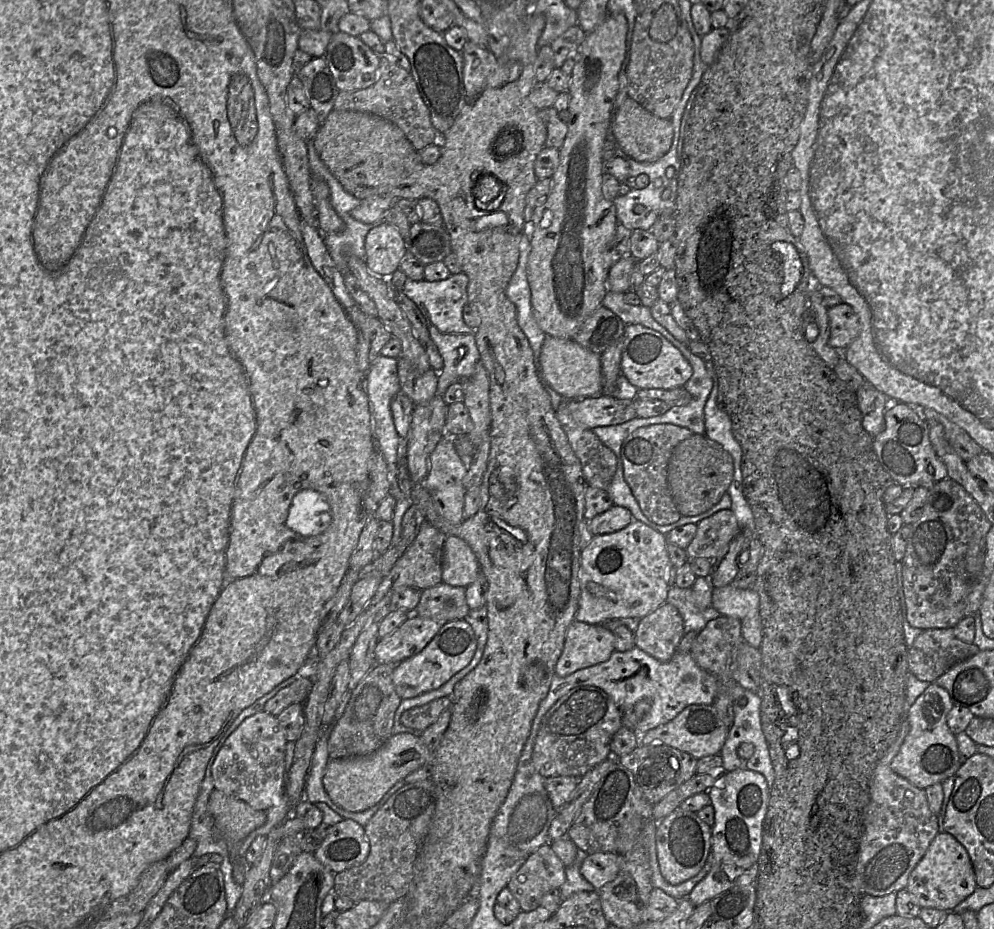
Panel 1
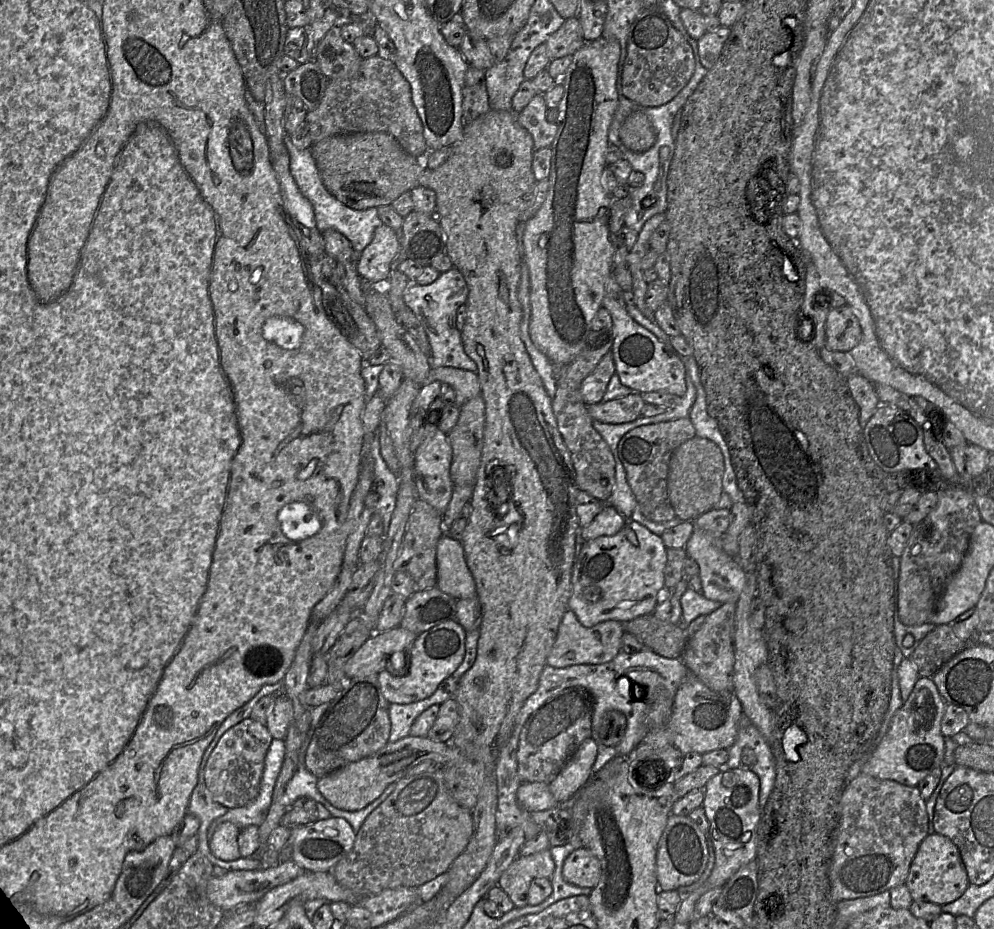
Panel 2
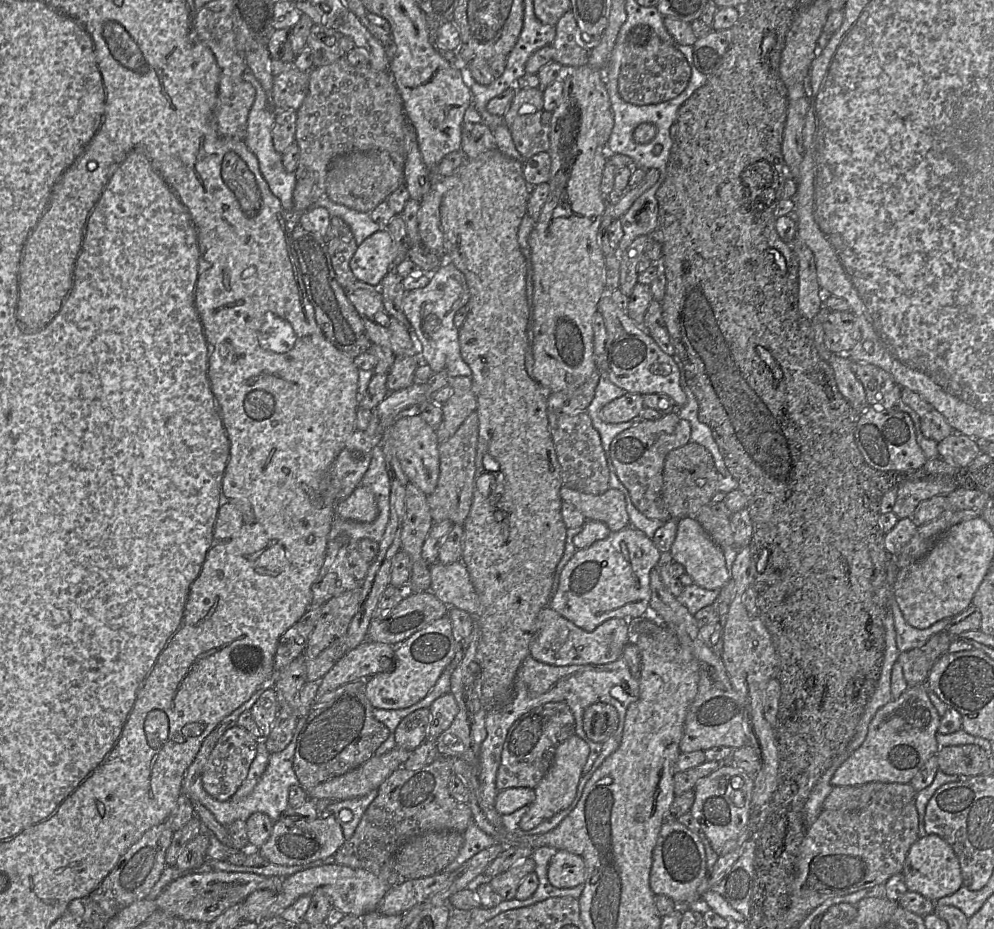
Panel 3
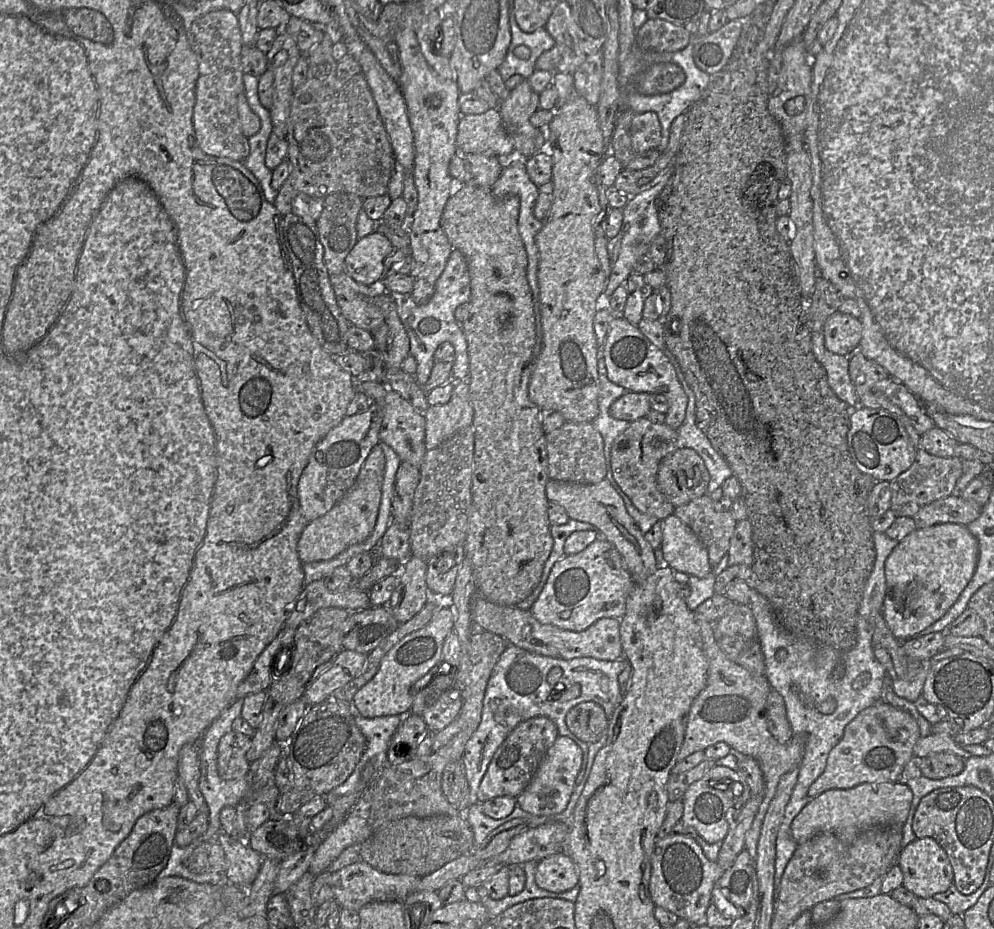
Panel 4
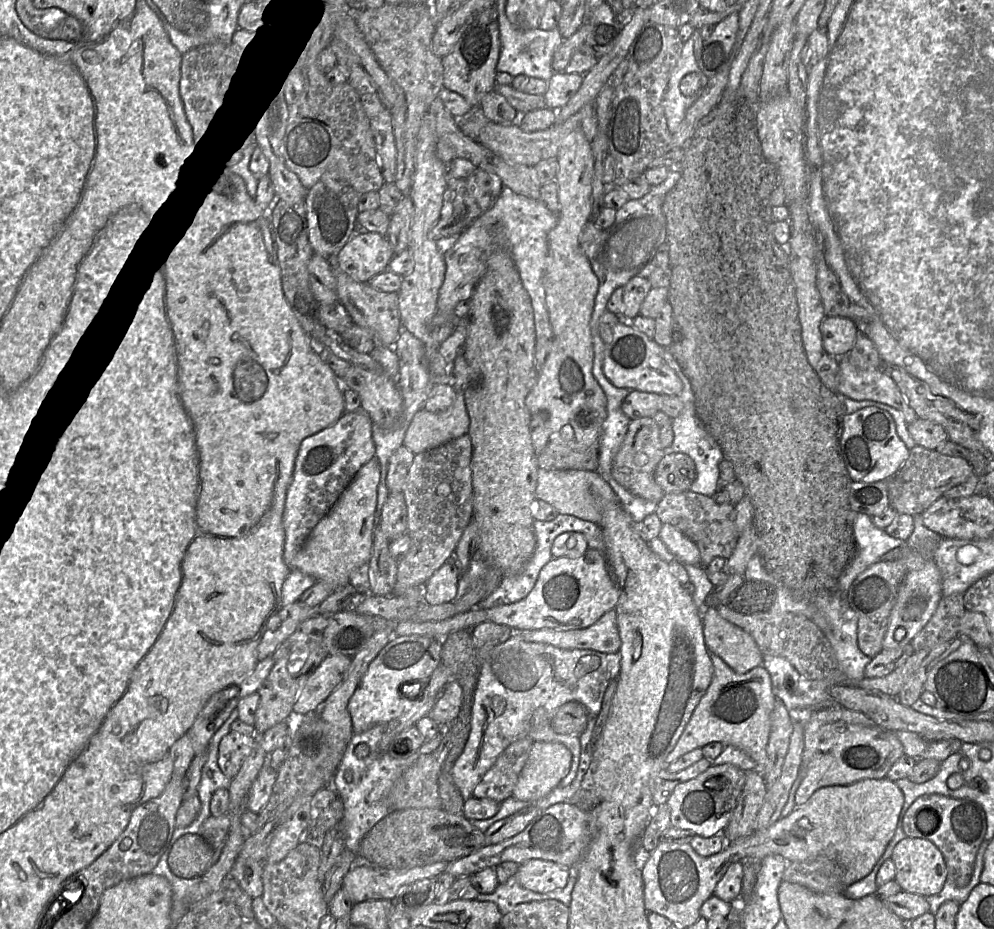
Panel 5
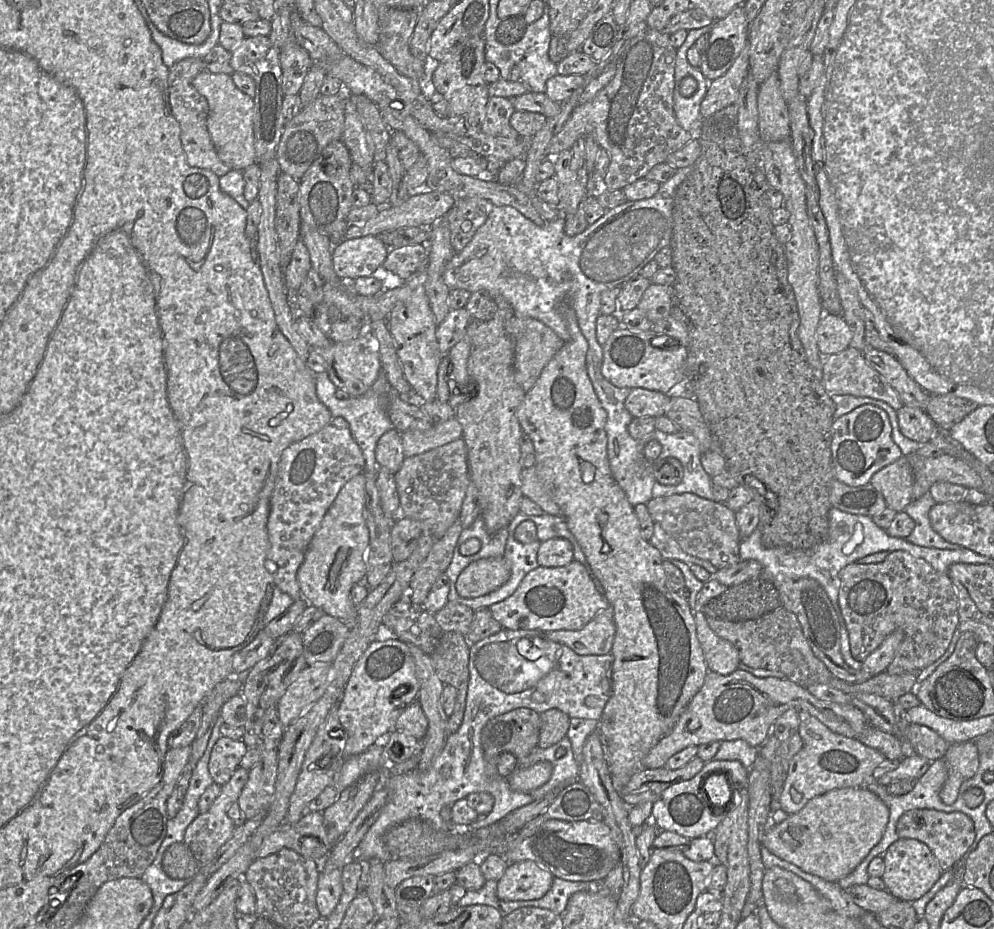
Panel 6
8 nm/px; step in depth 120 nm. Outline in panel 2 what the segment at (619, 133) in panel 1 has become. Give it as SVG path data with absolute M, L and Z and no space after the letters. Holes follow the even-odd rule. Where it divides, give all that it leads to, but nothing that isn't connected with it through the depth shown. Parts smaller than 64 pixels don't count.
M639 111L631 113L619 129L619 137L626 148L645 152L656 142L656 131L648 117Z

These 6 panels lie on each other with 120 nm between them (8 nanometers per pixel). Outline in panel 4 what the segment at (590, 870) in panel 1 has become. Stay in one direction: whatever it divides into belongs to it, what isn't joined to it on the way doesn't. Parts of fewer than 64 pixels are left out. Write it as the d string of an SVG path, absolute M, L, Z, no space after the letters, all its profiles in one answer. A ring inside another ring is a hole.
M556 853L537 863L535 882L544 890L563 893L579 885L579 872L568 855Z

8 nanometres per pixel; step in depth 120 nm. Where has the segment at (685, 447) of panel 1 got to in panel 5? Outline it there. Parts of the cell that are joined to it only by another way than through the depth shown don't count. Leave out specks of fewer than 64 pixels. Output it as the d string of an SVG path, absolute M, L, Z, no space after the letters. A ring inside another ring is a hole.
M684 453L666 454L655 471L655 480L665 494L689 491L696 476L694 461Z

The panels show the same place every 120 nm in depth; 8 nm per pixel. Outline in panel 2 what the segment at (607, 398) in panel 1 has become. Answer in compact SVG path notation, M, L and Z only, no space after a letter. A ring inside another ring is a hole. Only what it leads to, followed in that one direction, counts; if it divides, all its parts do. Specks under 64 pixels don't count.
M640 393L630 394L607 402L588 405L587 410L592 420L605 424L623 424L642 416L644 406Z

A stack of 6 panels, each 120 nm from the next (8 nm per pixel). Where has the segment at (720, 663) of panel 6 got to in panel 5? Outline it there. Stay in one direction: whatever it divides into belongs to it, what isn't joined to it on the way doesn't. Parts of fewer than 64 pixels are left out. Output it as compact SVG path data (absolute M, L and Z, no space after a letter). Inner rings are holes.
M705 607L702 622L708 651L719 656L734 672L744 674L763 664L764 655L753 637L722 618L717 607Z

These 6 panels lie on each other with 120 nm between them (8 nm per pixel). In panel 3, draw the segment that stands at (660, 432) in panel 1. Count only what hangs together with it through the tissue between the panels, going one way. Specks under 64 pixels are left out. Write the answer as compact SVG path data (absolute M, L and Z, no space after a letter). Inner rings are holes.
M678 412L664 414L655 421L642 419L613 439L610 453L617 476L628 490L633 505L645 517L661 521L671 519L662 498L664 463L669 452L688 444L690 439L691 425Z

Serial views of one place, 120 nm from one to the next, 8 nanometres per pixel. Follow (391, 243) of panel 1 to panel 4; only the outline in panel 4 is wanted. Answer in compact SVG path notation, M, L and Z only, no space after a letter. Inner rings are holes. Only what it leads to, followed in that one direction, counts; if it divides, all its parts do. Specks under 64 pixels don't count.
M375 230L357 240L345 257L345 272L360 284L377 287L383 279L384 261L394 249L389 239Z

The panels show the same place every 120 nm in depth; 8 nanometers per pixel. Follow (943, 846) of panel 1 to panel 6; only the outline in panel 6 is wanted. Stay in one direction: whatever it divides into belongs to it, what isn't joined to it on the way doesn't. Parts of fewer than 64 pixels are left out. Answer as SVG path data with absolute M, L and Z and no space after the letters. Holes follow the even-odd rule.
M899 838L883 854L884 873L882 879L887 891L896 899L913 902L927 893L941 877L942 870L938 860L929 847L916 840Z

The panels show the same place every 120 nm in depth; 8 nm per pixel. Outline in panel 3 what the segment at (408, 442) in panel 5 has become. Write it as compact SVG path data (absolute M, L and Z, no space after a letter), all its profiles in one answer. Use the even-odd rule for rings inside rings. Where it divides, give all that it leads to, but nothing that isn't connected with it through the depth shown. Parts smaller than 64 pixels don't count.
M471 377L449 378L448 384L452 387L452 395L442 404L443 418L435 430L439 444L449 439L477 407Z

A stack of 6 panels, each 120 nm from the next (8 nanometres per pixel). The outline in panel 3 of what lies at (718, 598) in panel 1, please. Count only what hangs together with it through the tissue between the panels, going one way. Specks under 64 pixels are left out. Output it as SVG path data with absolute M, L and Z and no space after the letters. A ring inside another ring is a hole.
M685 517L677 521L677 533L670 549L673 561L684 566L694 583L707 590L719 590L731 579L726 566L724 550L707 534L695 517Z

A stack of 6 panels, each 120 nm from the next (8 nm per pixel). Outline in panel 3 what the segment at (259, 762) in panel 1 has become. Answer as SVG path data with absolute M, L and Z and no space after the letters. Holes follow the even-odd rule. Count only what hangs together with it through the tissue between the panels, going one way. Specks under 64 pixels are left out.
M235 726L228 729L212 749L203 769L206 791L219 801L229 800L242 785L257 754L260 740L246 729Z

